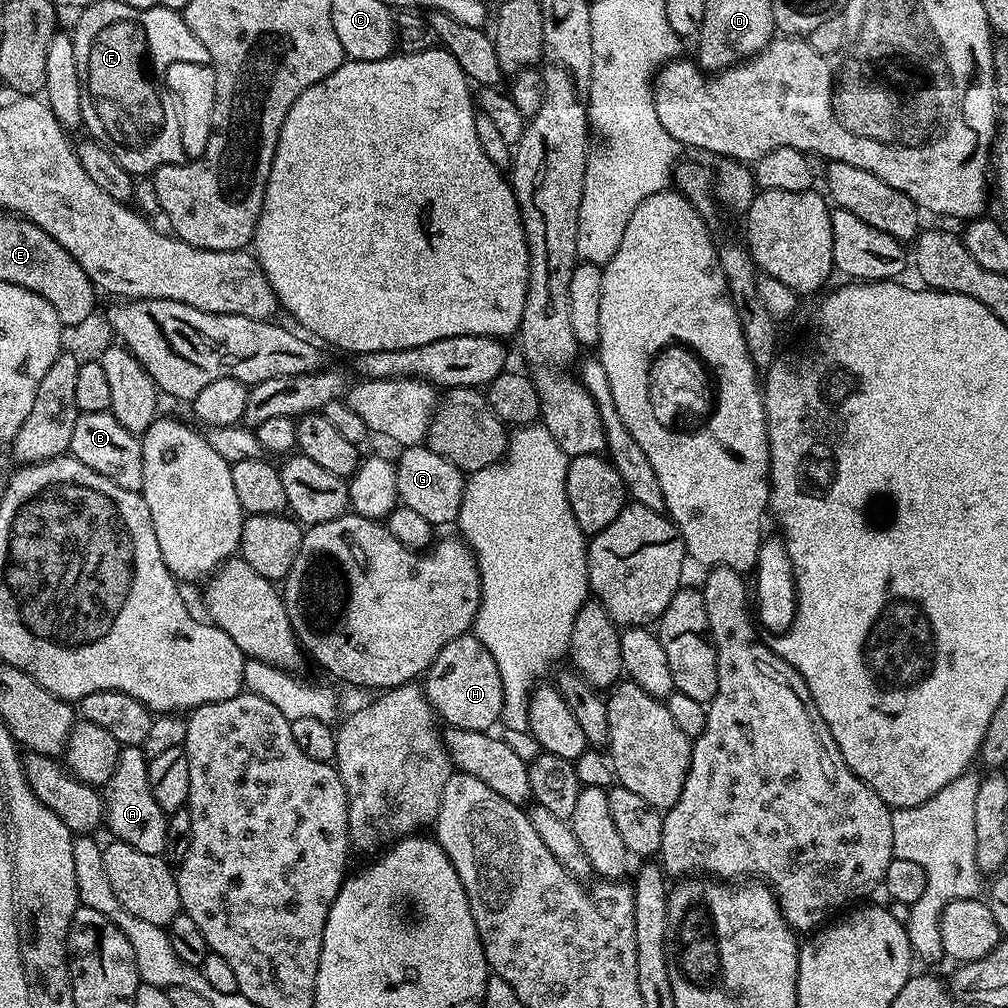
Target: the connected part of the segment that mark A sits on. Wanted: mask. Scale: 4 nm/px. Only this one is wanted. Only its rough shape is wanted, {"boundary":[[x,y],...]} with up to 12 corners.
{"boundary":[[121,747],[102,792],[115,839],[164,856],[168,816],[154,802],[143,747]]}

